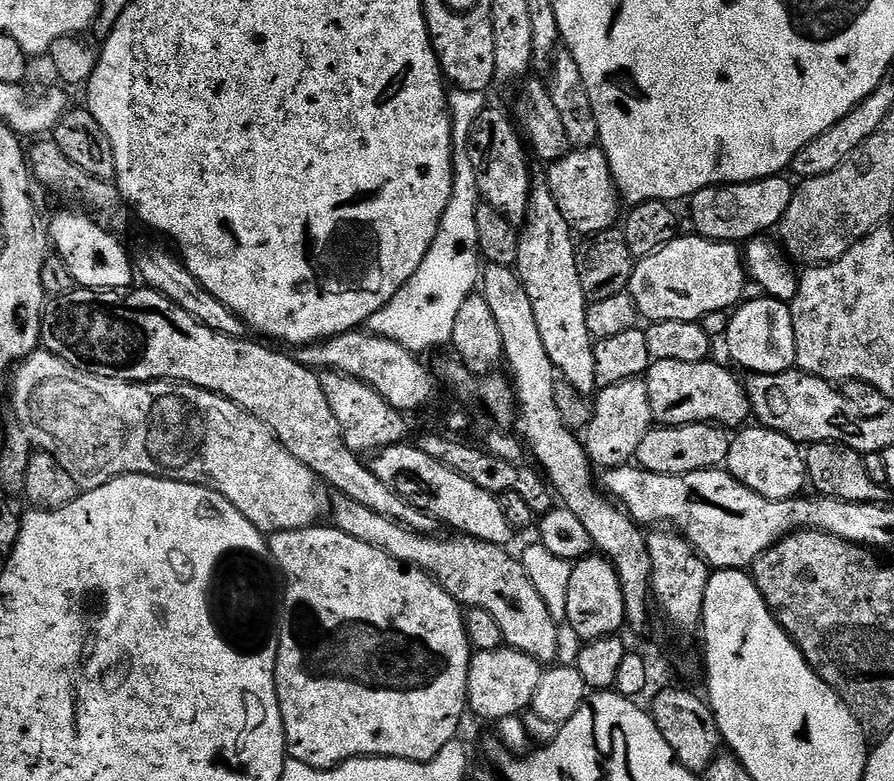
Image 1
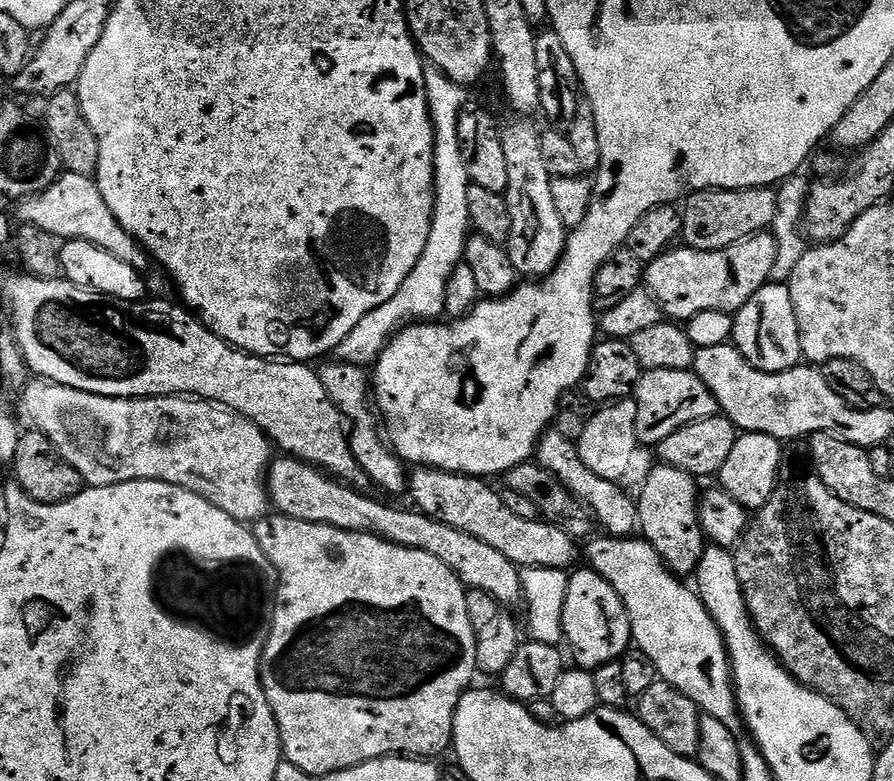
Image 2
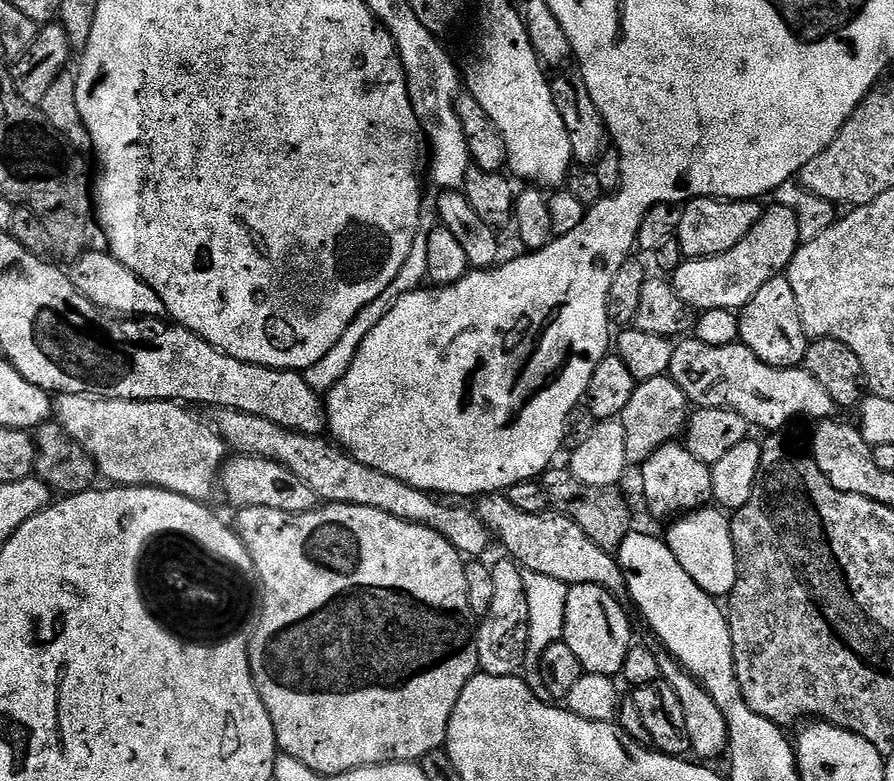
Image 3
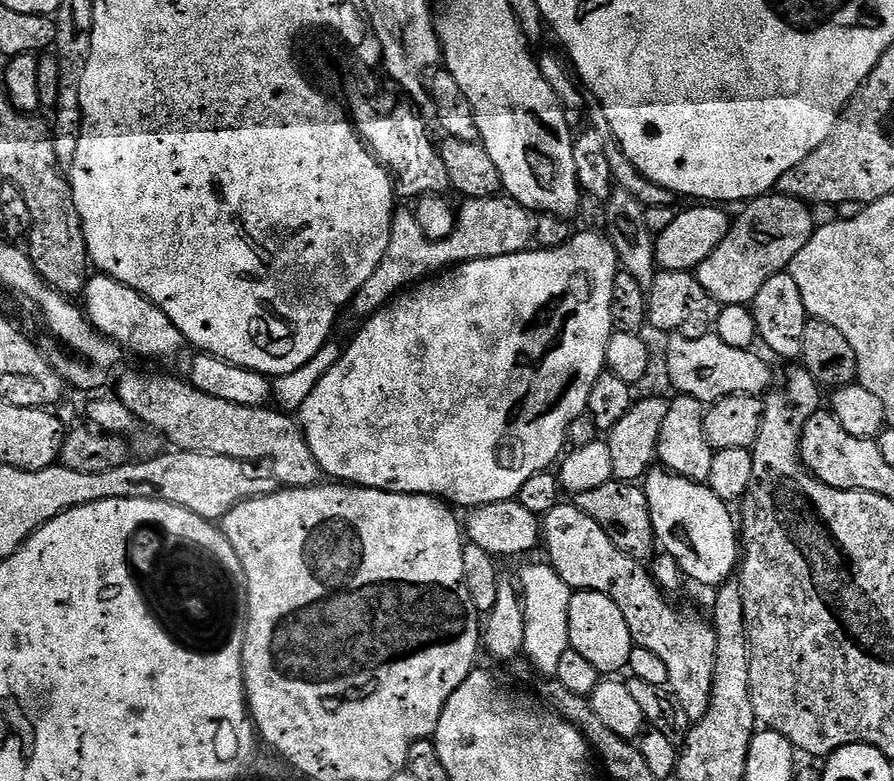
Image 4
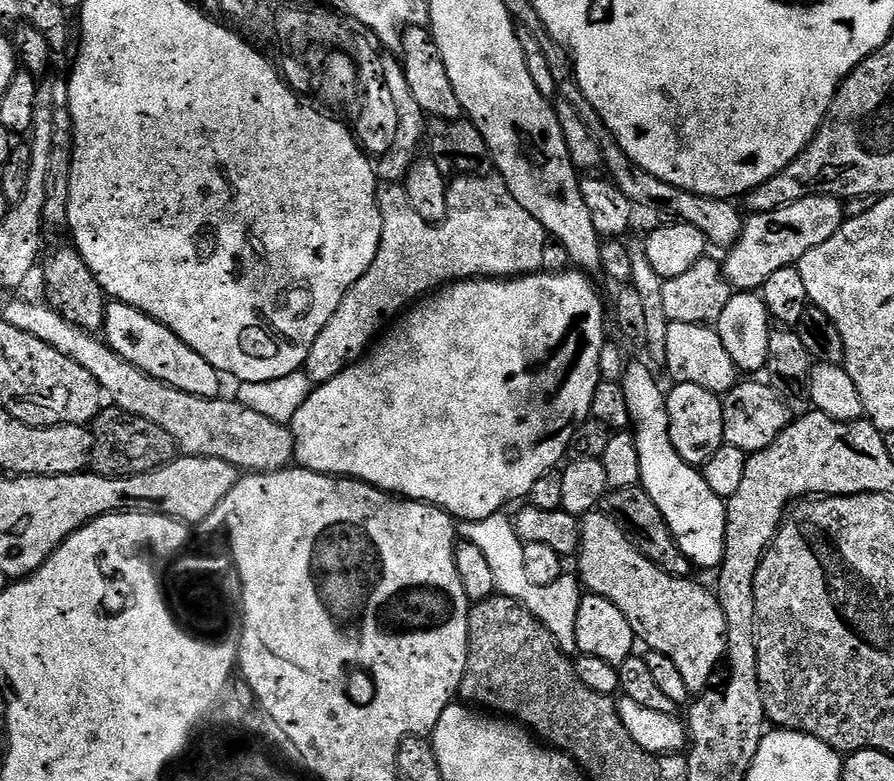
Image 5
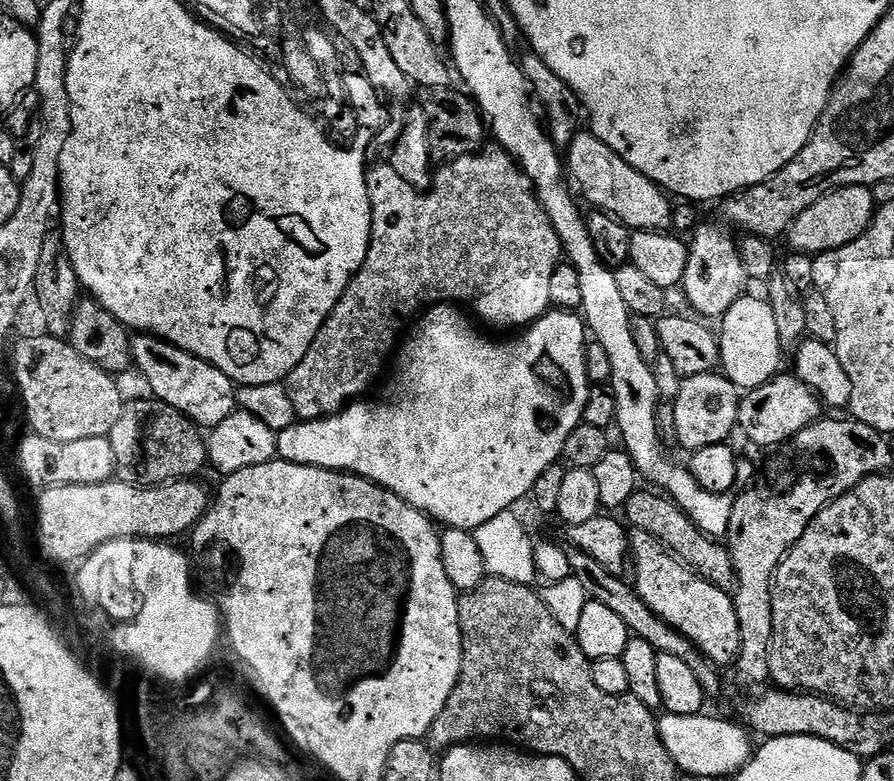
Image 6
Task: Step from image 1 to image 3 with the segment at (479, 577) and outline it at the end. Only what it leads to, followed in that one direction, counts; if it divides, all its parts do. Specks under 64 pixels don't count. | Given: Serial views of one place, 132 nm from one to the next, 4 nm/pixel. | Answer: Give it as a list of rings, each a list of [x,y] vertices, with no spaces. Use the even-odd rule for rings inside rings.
[[[236,454],[225,463],[218,485],[219,491],[233,504],[233,509],[249,508],[250,506],[270,506],[270,510],[282,510],[290,514],[302,514],[310,512],[317,507],[318,501],[314,490],[297,478],[293,472],[286,470],[273,460],[267,460],[261,456],[245,456]]]

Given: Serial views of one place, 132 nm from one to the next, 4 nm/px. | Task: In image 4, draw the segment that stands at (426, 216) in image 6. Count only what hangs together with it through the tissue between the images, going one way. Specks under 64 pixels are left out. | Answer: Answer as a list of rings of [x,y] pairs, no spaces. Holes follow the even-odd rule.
[[[501,194],[478,200],[468,198],[463,203],[456,212],[456,225],[452,233],[444,240],[426,238],[426,234],[422,234],[422,226],[418,226],[415,211],[393,211],[386,252],[382,254],[382,260],[378,262],[374,274],[366,278],[364,285],[350,300],[350,308],[352,304],[360,318],[373,315],[377,308],[384,307],[397,294],[457,264],[529,251],[533,243],[532,216],[529,209],[523,208],[517,200]]]

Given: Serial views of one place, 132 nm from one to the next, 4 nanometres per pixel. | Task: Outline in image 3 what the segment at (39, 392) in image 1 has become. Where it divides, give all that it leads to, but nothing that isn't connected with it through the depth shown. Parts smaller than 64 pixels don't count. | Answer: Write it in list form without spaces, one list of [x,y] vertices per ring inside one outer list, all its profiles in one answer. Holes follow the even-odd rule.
[[[60,394],[54,400],[54,416],[55,419],[66,430],[66,434],[70,434],[70,438],[74,438],[74,442],[78,442],[90,454],[95,471],[105,476],[107,483],[112,486],[127,486],[130,488],[165,488],[167,492],[174,494],[182,494],[186,498],[196,500],[200,504],[208,504],[212,495],[217,495],[218,485],[220,482],[220,473],[226,463],[226,445],[224,437],[220,435],[215,427],[212,428],[204,420],[199,420],[195,416],[195,411],[189,410],[183,403],[173,402],[171,400],[106,400],[94,396],[83,396],[82,394],[70,394],[69,396]]]

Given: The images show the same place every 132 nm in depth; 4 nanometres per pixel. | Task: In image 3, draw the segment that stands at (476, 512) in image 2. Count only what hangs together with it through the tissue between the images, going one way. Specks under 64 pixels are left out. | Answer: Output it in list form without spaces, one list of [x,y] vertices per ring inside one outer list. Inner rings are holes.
[[[489,494],[479,501],[480,521],[488,527],[493,537],[500,539],[507,555],[524,572],[546,574],[546,578],[558,578],[567,584],[593,584],[602,586],[613,596],[625,595],[624,575],[615,555],[602,550],[582,531],[582,526],[570,518],[549,510],[542,514],[522,514],[515,506],[510,506],[507,495]]]

